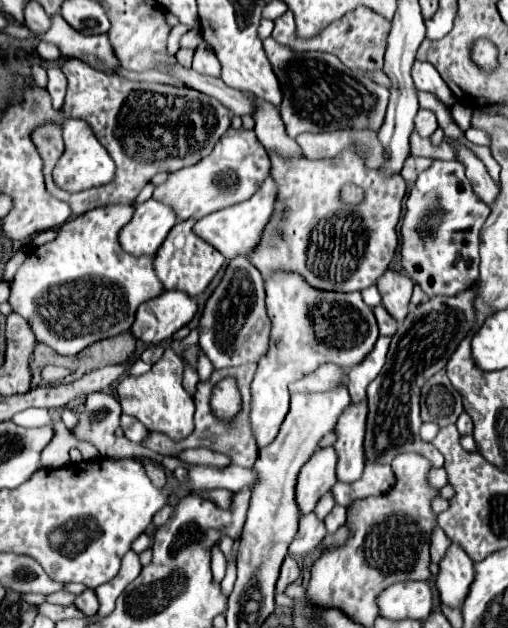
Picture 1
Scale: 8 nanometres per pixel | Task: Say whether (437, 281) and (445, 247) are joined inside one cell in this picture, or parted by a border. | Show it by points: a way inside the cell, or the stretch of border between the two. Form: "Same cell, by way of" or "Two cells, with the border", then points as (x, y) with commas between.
Same cell, by way of (439, 264)

